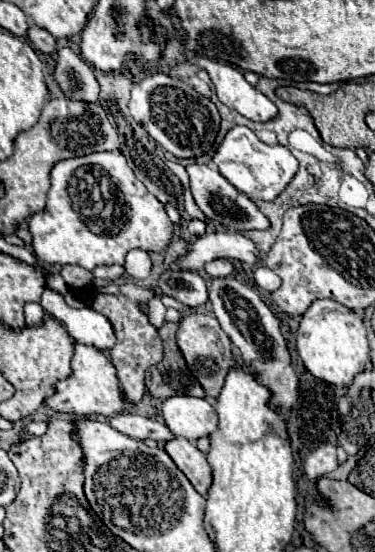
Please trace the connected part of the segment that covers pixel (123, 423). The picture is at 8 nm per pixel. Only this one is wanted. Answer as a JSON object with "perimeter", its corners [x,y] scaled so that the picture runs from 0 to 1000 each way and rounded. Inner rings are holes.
{"perimeter":[[[309,750],[293,757],[293,772],[357,797],[384,797],[384,793],[405,793],[416,801],[443,801],[459,793],[459,783],[427,768],[421,761],[389,757],[389,754],[368,754],[368,750]]]}

